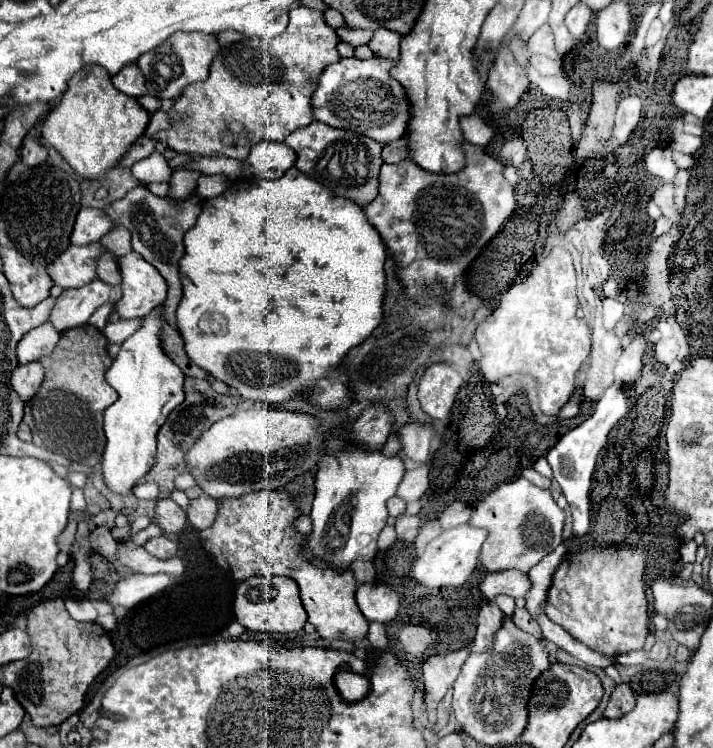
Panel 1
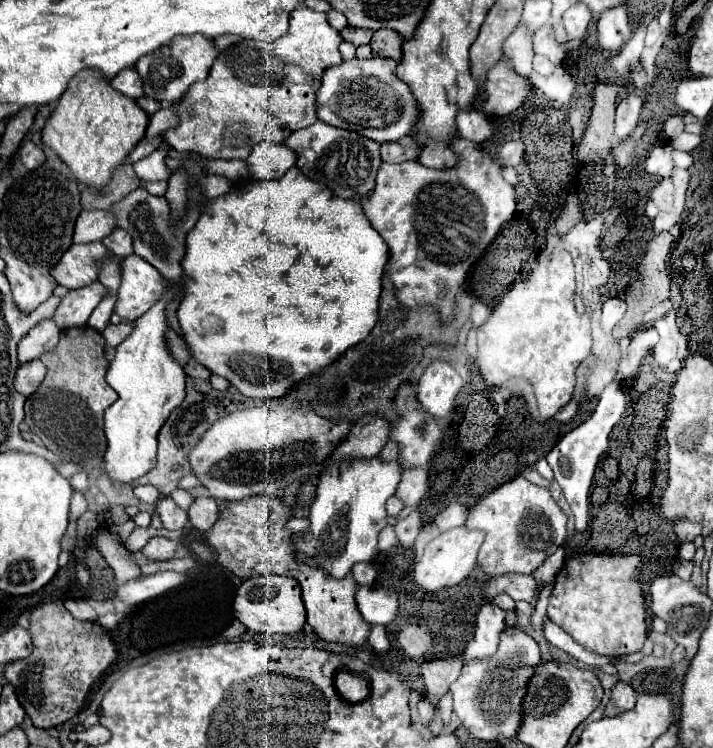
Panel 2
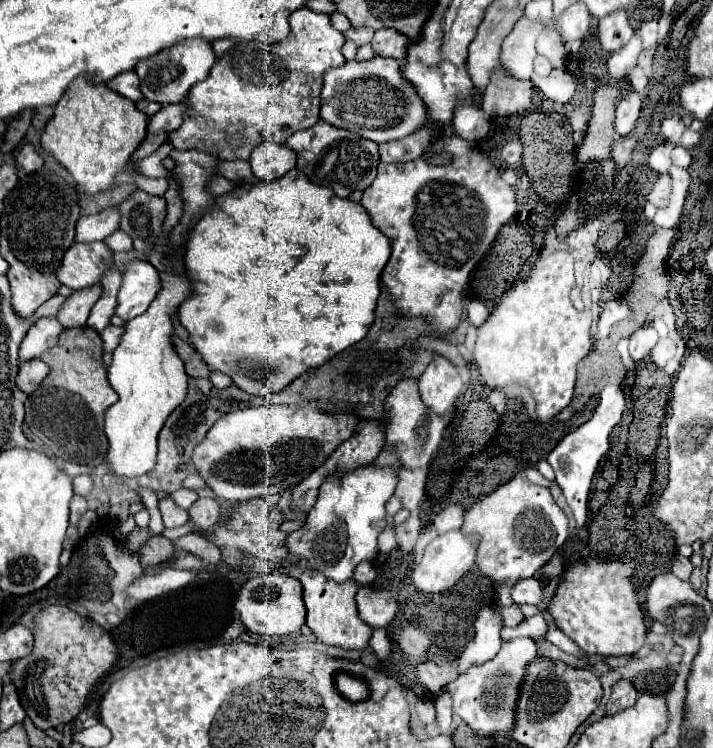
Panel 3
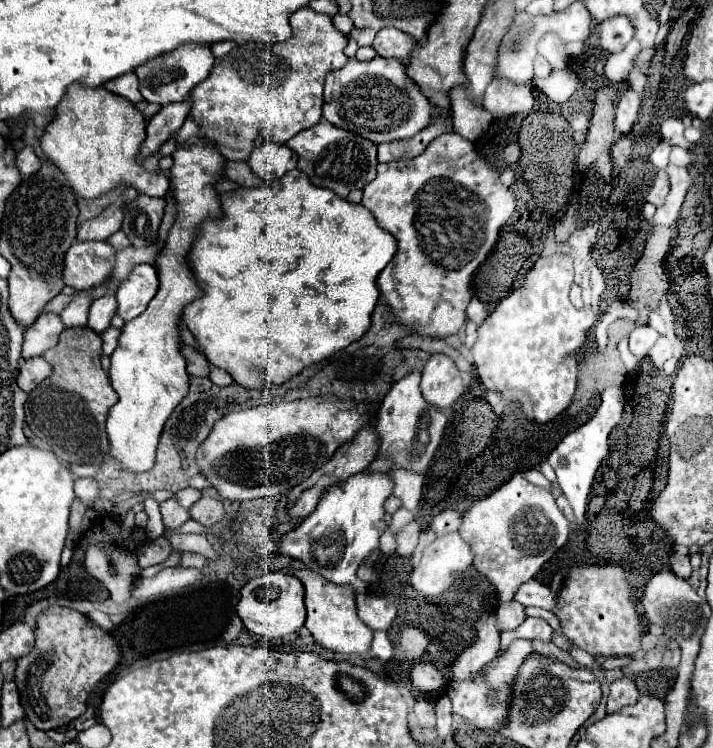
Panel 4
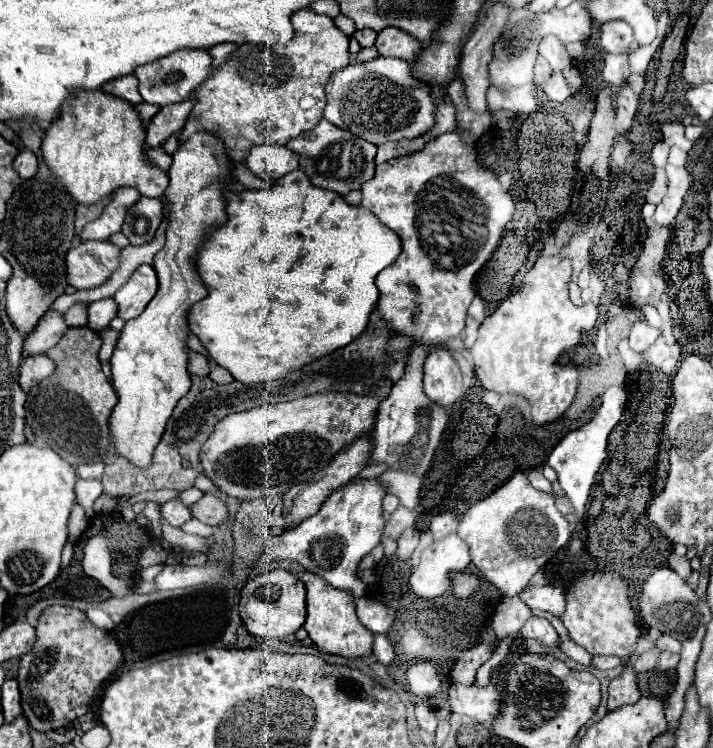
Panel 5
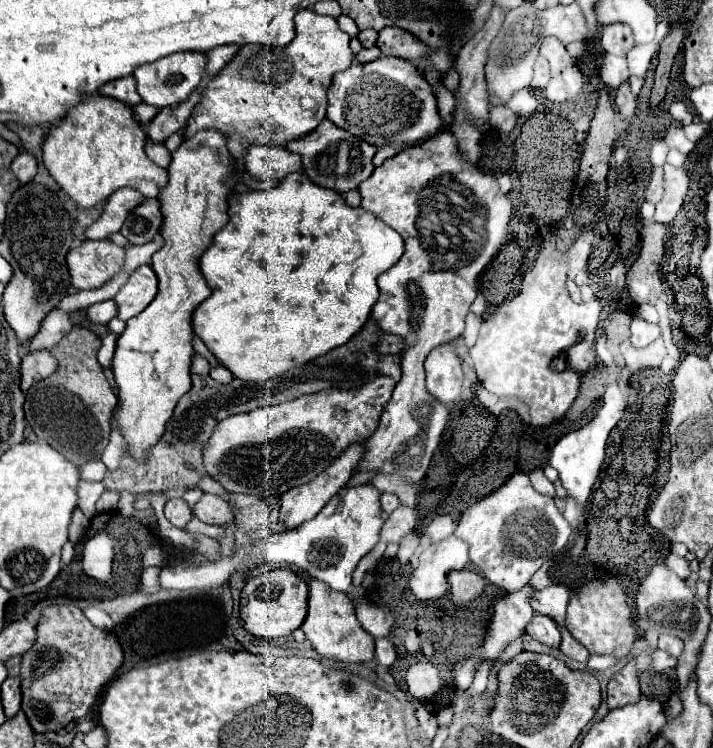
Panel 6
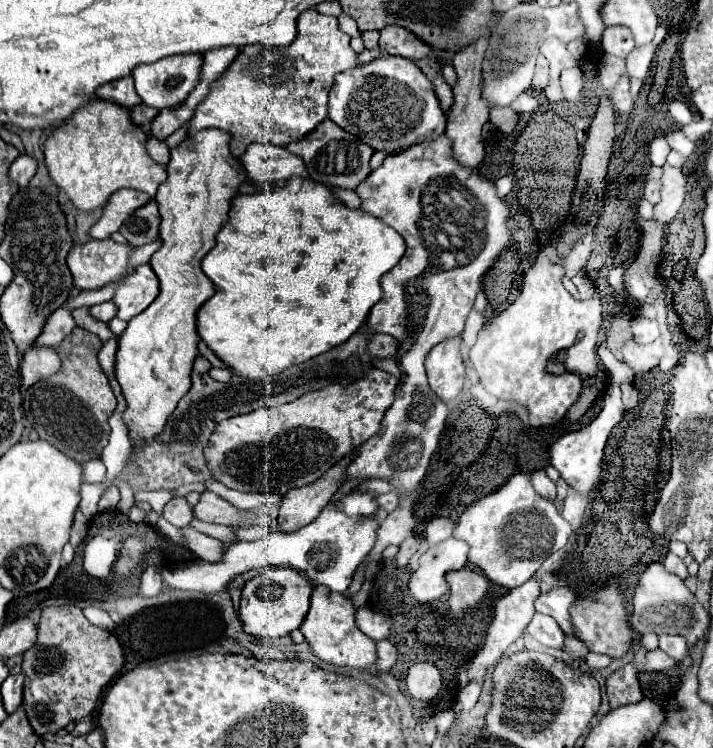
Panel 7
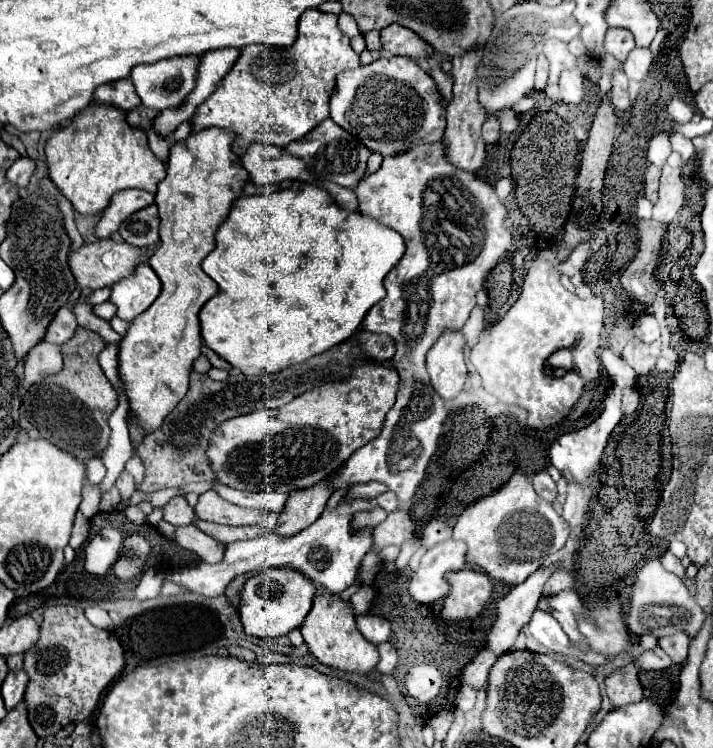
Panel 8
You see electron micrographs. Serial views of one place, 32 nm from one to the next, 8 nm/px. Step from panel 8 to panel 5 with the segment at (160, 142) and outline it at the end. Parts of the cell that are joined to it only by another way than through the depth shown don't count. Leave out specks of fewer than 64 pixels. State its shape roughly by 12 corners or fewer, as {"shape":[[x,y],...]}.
{"shape":[[162,148],[148,152],[148,158],[154,160],[160,170],[170,168],[170,158]]}

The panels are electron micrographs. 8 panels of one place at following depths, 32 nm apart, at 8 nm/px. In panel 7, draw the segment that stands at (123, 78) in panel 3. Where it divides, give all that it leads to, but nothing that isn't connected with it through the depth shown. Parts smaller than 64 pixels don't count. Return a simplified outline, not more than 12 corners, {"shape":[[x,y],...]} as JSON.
{"shape":[[132,76],[112,80],[96,96],[134,108],[142,102]]}

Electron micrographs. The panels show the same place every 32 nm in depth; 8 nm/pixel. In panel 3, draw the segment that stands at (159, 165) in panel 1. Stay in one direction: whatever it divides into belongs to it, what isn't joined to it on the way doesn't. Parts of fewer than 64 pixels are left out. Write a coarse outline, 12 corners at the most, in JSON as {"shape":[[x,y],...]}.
{"shape":[[164,143],[154,154],[136,162],[142,176],[168,178],[162,160],[173,150]]}

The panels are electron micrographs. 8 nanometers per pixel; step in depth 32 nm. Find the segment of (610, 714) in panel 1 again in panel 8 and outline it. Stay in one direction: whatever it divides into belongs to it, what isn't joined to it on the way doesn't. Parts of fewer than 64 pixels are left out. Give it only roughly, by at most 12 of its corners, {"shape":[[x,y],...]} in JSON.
{"shape":[[634,664],[606,678],[612,708],[640,702],[642,686]]}

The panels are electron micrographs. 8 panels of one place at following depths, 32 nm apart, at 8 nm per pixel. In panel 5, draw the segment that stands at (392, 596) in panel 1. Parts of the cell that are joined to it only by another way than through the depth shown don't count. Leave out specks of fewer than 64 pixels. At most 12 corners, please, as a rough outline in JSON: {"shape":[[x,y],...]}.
{"shape":[[370,596],[356,598],[360,622],[386,634],[394,608]]}

